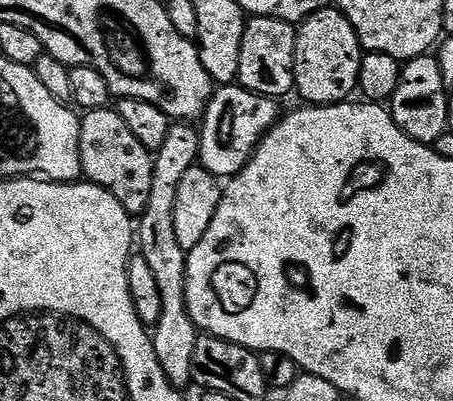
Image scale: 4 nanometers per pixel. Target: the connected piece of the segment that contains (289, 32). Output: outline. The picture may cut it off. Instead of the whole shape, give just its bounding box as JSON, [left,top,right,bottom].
[237,16,298,99]

